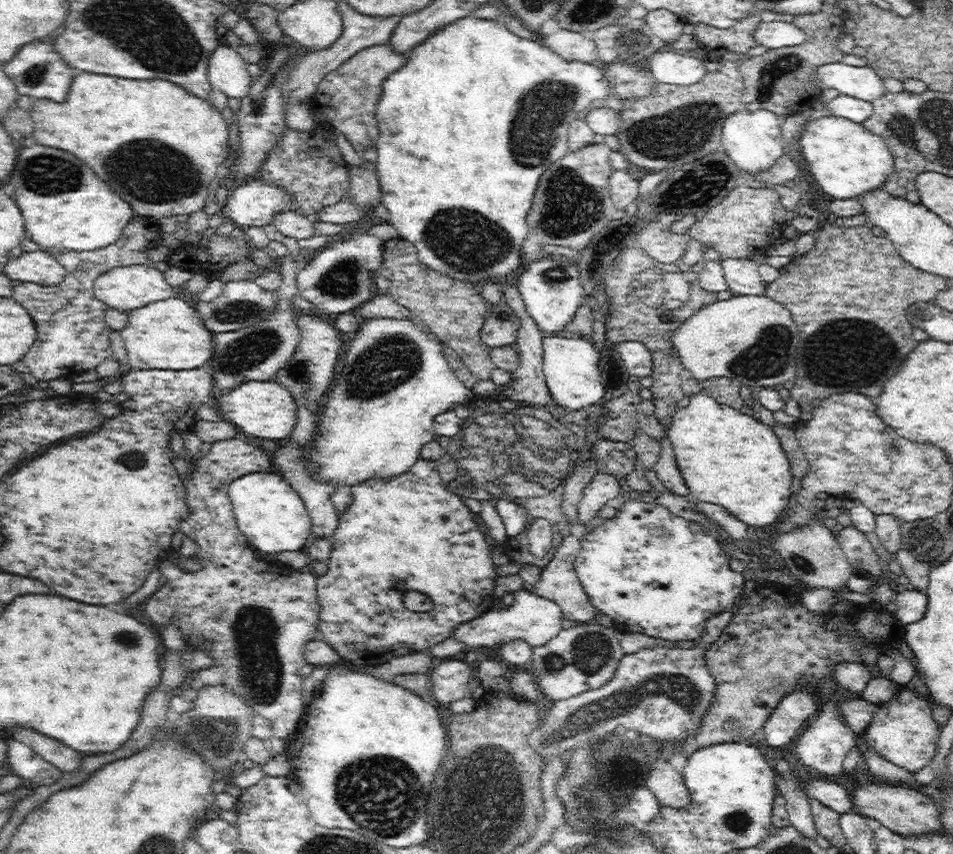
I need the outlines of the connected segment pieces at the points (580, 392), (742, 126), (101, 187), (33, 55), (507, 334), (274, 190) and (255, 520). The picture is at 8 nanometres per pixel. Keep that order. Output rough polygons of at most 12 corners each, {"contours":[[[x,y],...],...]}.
{"contours":[[[546,336],[543,373],[566,412],[603,403],[599,351]],[[768,110],[732,114],[722,149],[742,173],[767,172],[784,153]],[[70,152],[14,164],[28,235],[51,255],[114,244],[134,216]],[[53,42],[26,44],[2,68],[19,96],[66,100],[76,71]],[[505,302],[489,311],[479,333],[491,348],[514,346],[519,316]],[[260,178],[238,182],[222,208],[238,228],[264,227],[292,195]],[[276,470],[228,487],[238,529],[256,551],[304,550],[302,497]]]}

